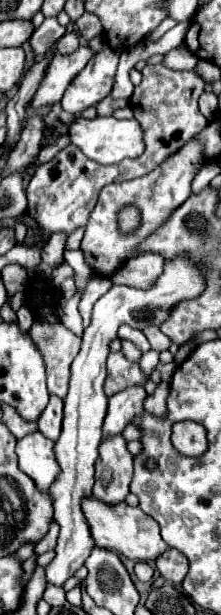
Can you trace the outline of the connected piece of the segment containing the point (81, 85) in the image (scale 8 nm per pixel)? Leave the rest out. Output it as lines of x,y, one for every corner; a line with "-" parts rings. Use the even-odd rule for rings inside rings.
105,47
101,53
93,55
85,69
67,87
61,99
61,107
71,115
81,113
87,107
95,107
111,93
117,63
119,51
115,51
113,47

